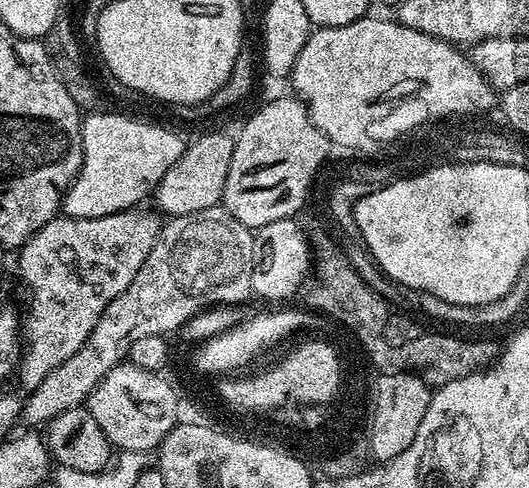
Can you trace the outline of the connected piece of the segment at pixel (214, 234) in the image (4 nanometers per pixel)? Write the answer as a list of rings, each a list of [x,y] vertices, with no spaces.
[[[225,206],[167,218],[156,245],[152,245],[144,265],[140,265],[140,273],[136,273],[132,285],[104,309],[100,321],[96,321],[96,329],[88,333],[88,341],[25,396],[27,421],[46,423],[73,407],[81,408],[92,389],[129,356],[132,345],[136,345],[140,337],[166,337],[169,331],[181,332],[185,324],[202,311],[244,304],[252,295],[253,256],[254,231],[236,221]]]

